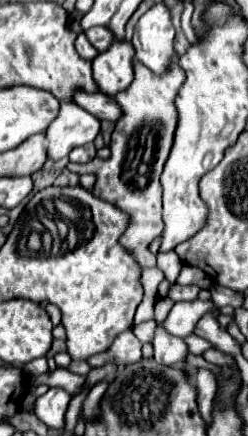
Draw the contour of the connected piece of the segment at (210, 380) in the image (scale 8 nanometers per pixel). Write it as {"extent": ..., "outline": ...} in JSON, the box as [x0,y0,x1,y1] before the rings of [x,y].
{"extent":[195,369,217,419],"outline":[[[197,369],[195,387],[199,391],[199,411],[205,419],[209,419],[209,409],[211,409],[211,403],[213,403],[213,397],[215,397],[217,379],[209,369]]]}

